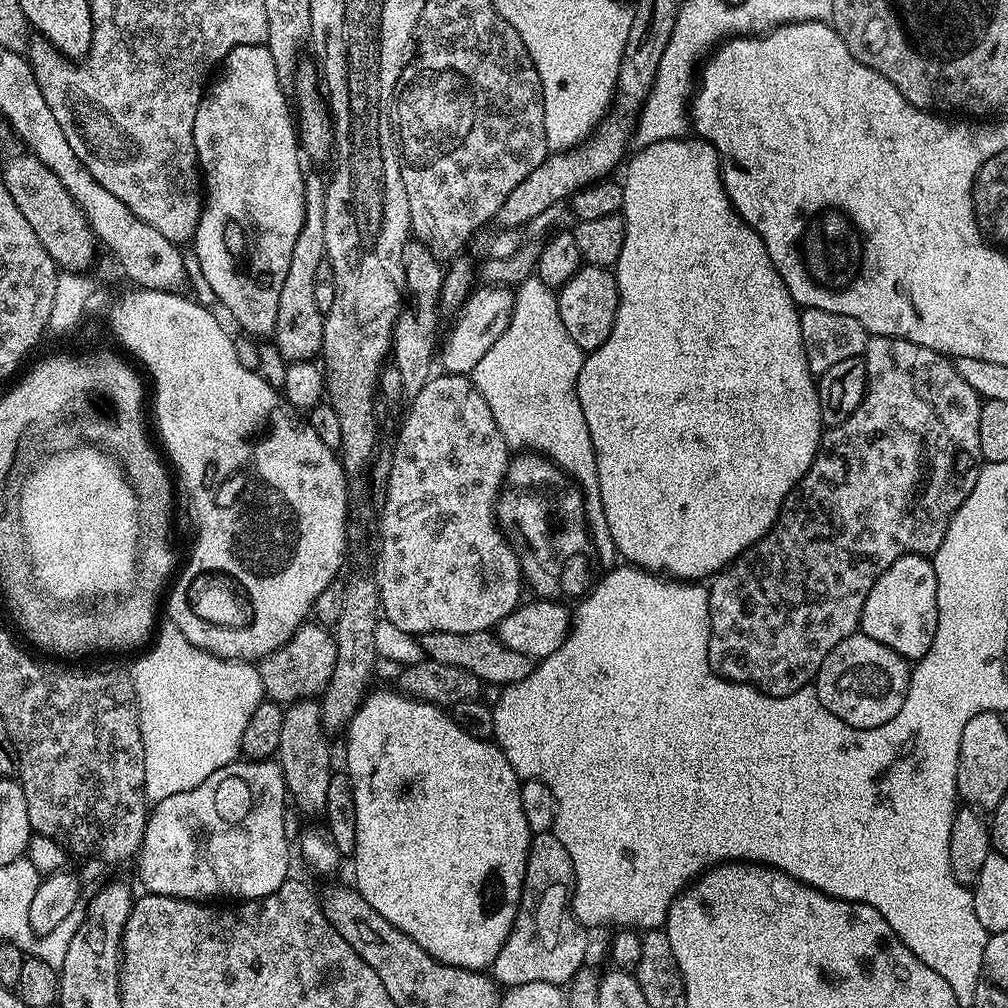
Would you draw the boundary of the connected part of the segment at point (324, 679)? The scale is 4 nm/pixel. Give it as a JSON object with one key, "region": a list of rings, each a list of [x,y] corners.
{"region":[[[305,622],[278,650],[259,661],[264,695],[271,703],[281,706],[297,704],[299,700],[319,697],[328,685],[334,670],[336,638],[327,627],[316,622]]]}

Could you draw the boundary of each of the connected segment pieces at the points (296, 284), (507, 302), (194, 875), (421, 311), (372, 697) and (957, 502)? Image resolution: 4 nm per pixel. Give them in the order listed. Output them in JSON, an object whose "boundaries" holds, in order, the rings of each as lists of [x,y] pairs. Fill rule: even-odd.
{"boundaries":[[[[305,171],[304,174],[304,221],[302,230],[298,230],[298,238],[294,242],[294,251],[290,253],[290,266],[286,269],[286,279],[282,282],[282,295],[278,298],[278,318],[274,343],[281,356],[287,362],[294,360],[315,361],[321,355],[324,346],[324,317],[320,311],[318,298],[314,298],[314,286],[318,280],[318,266],[326,263],[326,214],[324,213],[325,177],[318,173]]],[[[480,286],[468,296],[468,301],[458,309],[460,316],[456,325],[448,332],[448,341],[442,344],[442,351],[438,360],[444,363],[443,371],[448,374],[470,374],[474,366],[502,338],[502,334],[508,328],[512,317],[512,306],[514,303],[514,292],[508,286]]],[[[237,759],[231,764],[214,770],[206,782],[194,786],[194,790],[174,794],[170,798],[155,801],[154,807],[148,813],[148,825],[144,828],[144,841],[140,843],[138,861],[140,860],[140,880],[145,884],[147,891],[154,896],[177,896],[179,900],[207,901],[208,896],[233,896],[233,901],[261,900],[264,896],[274,894],[284,880],[289,879],[288,872],[288,832],[284,829],[284,800],[286,804],[286,789],[284,775],[279,763],[270,760]]],[[[412,242],[408,245],[407,253],[404,257],[404,286],[406,289],[406,303],[401,307],[400,316],[396,319],[396,325],[392,331],[392,346],[390,349],[390,360],[391,363],[398,370],[398,374],[402,374],[402,386],[404,387],[405,393],[415,394],[422,390],[422,386],[426,383],[427,380],[433,375],[434,369],[432,369],[432,360],[434,364],[434,357],[437,355],[438,346],[436,344],[436,312],[438,313],[438,307],[440,302],[440,290],[442,288],[442,282],[444,281],[445,269],[442,267],[441,261],[436,259],[436,256],[430,254],[428,248],[425,244],[419,242]]],[[[369,691],[364,697],[362,706],[354,714],[348,724],[348,765],[346,771],[352,779],[354,786],[354,806],[358,814],[358,838],[356,839],[356,891],[386,918],[402,934],[414,938],[422,950],[426,950],[435,960],[444,964],[470,968],[473,970],[488,970],[493,967],[498,958],[498,950],[512,933],[512,923],[516,920],[516,911],[520,905],[520,891],[524,889],[524,875],[528,861],[528,816],[524,813],[524,800],[520,797],[522,781],[516,772],[506,762],[506,754],[492,740],[479,740],[466,730],[462,730],[452,721],[451,715],[436,704],[421,704],[411,696],[401,694],[399,691],[376,692]]],[[[869,335],[868,344],[864,347],[864,365],[866,366],[866,374],[868,375],[868,385],[864,391],[862,402],[858,406],[858,410],[854,410],[854,414],[850,414],[850,418],[846,418],[846,422],[842,422],[838,426],[827,429],[821,435],[820,448],[816,452],[816,457],[812,463],[812,468],[807,474],[796,483],[796,489],[784,500],[782,510],[778,514],[778,518],[773,522],[770,531],[763,536],[756,544],[752,544],[738,557],[733,560],[727,568],[716,573],[708,588],[708,664],[712,667],[713,672],[717,676],[721,676],[724,680],[732,680],[735,684],[750,684],[759,692],[765,692],[768,696],[789,696],[794,694],[805,683],[804,667],[812,660],[811,667],[813,669],[820,668],[822,662],[826,658],[826,654],[830,654],[830,650],[834,650],[834,646],[838,646],[838,642],[842,642],[846,637],[853,635],[859,629],[860,615],[862,614],[862,606],[866,606],[866,598],[870,594],[870,590],[874,586],[874,582],[878,582],[880,575],[887,570],[894,562],[898,562],[898,558],[903,556],[927,556],[931,557],[938,550],[938,546],[942,546],[942,538],[946,538],[946,530],[952,521],[952,515],[958,510],[958,506],[962,506],[962,502],[966,502],[966,498],[970,494],[970,490],[974,490],[974,482],[978,478],[982,467],[982,457],[980,455],[980,406],[982,398],[975,390],[958,375],[955,363],[949,357],[943,356],[940,352],[930,350],[926,346],[918,346],[909,340],[903,340],[897,336],[873,336]]]]}

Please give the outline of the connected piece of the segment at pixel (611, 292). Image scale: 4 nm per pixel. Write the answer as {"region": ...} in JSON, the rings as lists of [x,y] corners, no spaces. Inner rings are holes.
{"region":[[[584,264],[558,289],[556,298],[558,314],[562,314],[562,326],[570,333],[570,338],[578,342],[584,353],[598,350],[610,338],[610,330],[614,330],[614,318],[618,314],[618,282],[612,268],[599,268],[593,264]]]}

